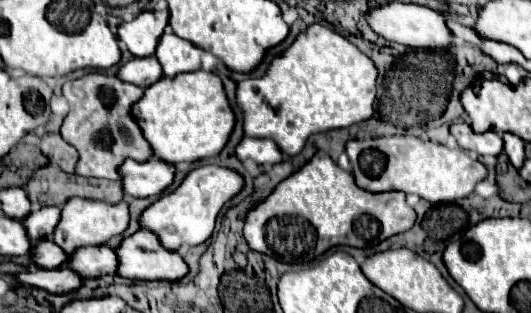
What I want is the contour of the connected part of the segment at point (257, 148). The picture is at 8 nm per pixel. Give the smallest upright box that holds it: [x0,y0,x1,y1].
[236,136,282,166]

